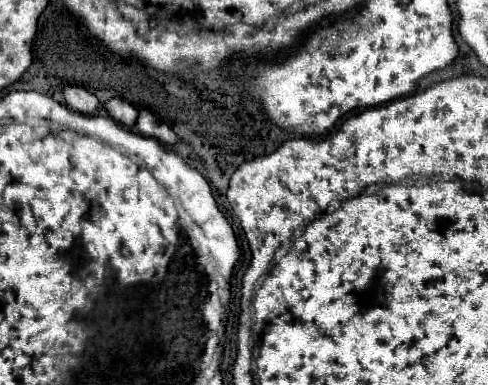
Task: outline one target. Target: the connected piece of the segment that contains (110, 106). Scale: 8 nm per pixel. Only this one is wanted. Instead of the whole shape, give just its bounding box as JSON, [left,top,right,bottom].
[106,98,138,128]

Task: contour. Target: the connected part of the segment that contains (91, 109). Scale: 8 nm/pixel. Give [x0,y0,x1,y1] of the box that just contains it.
[64,86,98,114]

